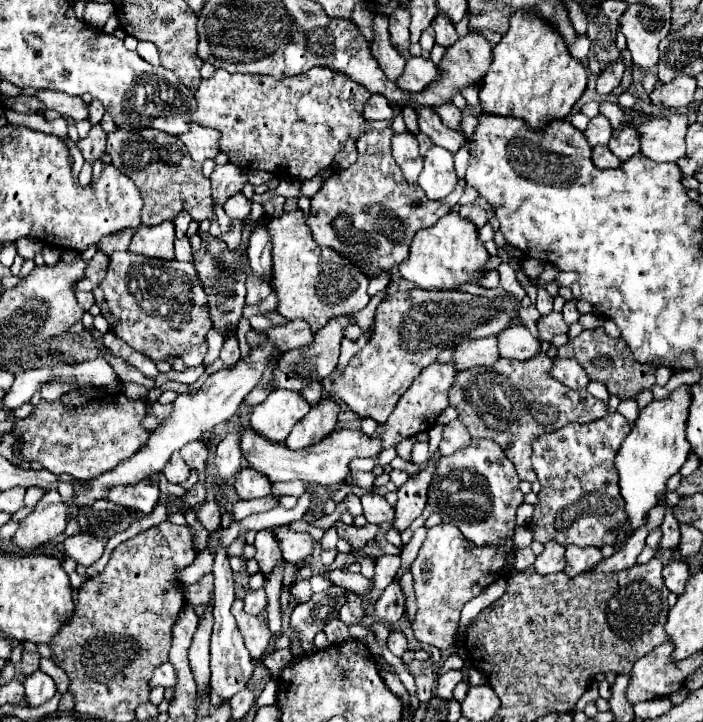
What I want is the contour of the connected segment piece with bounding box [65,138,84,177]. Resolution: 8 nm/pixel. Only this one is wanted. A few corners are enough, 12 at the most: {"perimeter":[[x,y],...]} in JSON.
{"perimeter":[[70,138],[65,140],[70,155],[75,160],[73,163],[74,176],[81,171],[84,158],[76,143]]}

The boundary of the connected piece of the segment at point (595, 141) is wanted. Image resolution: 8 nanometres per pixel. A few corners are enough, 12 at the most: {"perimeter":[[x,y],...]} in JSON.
{"perimeter":[[600,114],[590,120],[584,136],[588,144],[606,146],[610,122]]}

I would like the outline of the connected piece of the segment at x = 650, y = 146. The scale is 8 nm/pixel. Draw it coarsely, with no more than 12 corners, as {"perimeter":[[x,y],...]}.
{"perimeter":[[686,114],[634,124],[640,154],[654,162],[686,156]]}

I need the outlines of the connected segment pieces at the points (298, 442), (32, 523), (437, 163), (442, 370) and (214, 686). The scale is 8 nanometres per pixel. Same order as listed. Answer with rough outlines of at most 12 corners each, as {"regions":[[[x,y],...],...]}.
{"regions":[[[320,400],[286,440],[298,450],[336,428],[340,406]],[[58,490],[46,492],[20,522],[14,544],[32,550],[68,522]],[[440,146],[424,154],[418,186],[442,200],[458,178],[454,154]],[[454,364],[420,372],[376,434],[384,448],[428,432],[448,406]],[[228,554],[214,558],[210,704],[246,688],[254,670],[230,606]]]}

